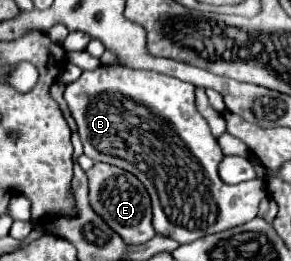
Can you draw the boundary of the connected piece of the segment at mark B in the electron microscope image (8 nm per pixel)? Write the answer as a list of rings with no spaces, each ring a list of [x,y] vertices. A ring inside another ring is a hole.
[[[101,65],[95,71],[83,71],[77,81],[65,87],[63,97],[79,127],[85,155],[93,161],[103,161],[133,173],[147,187],[153,205],[153,227],[159,235],[171,237],[183,245],[211,233],[233,229],[241,223],[249,223],[257,215],[259,201],[267,197],[265,183],[259,179],[237,185],[227,185],[219,179],[217,165],[223,153],[207,121],[195,107],[195,85],[191,83],[155,71]]]

